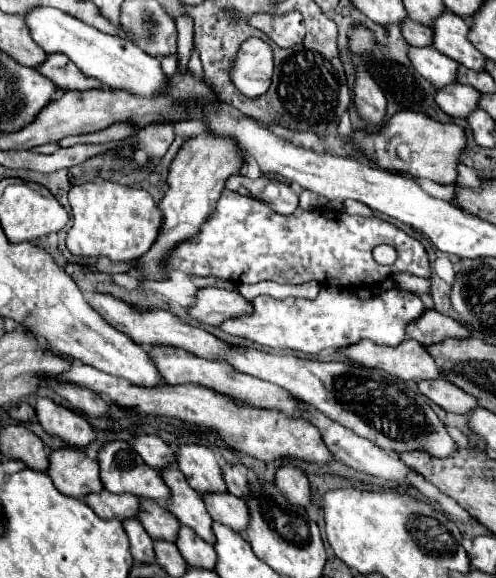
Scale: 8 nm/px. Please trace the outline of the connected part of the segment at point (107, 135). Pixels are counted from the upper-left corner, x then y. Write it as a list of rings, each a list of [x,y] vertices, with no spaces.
[[[115,123],[109,129],[103,129],[99,133],[87,133],[87,135],[77,135],[77,137],[63,137],[59,141],[59,147],[69,147],[77,143],[109,143],[109,141],[121,141],[127,139],[135,133],[135,127],[129,123]]]

